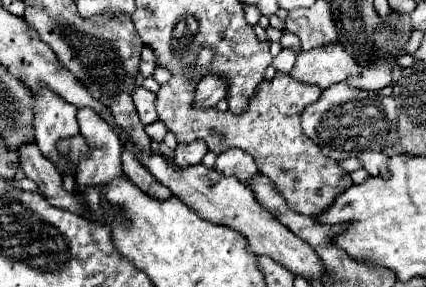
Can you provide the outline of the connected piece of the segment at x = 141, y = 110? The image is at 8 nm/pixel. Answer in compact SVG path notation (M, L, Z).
M137 87L137 91L133 93L133 101L137 105L137 113L139 113L139 119L141 119L143 125L149 125L149 123L157 121L155 99L157 99L157 95L143 89L143 87Z

